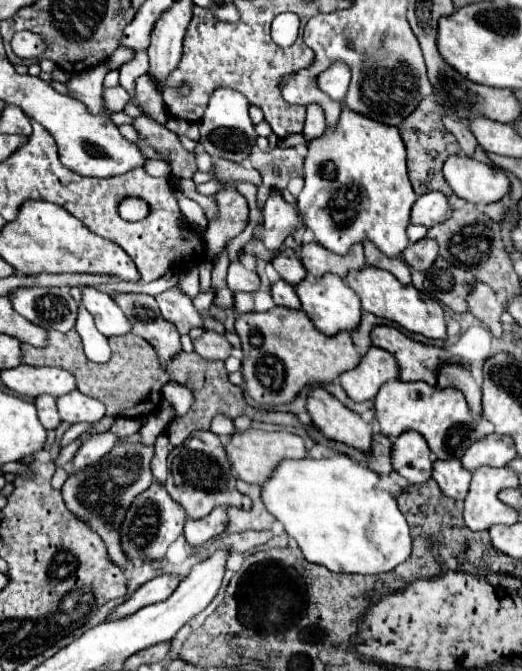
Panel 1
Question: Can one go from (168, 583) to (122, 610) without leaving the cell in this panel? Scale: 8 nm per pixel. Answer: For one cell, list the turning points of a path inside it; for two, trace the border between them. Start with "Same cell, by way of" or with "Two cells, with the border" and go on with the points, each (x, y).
Same cell, by way of (145, 598)

